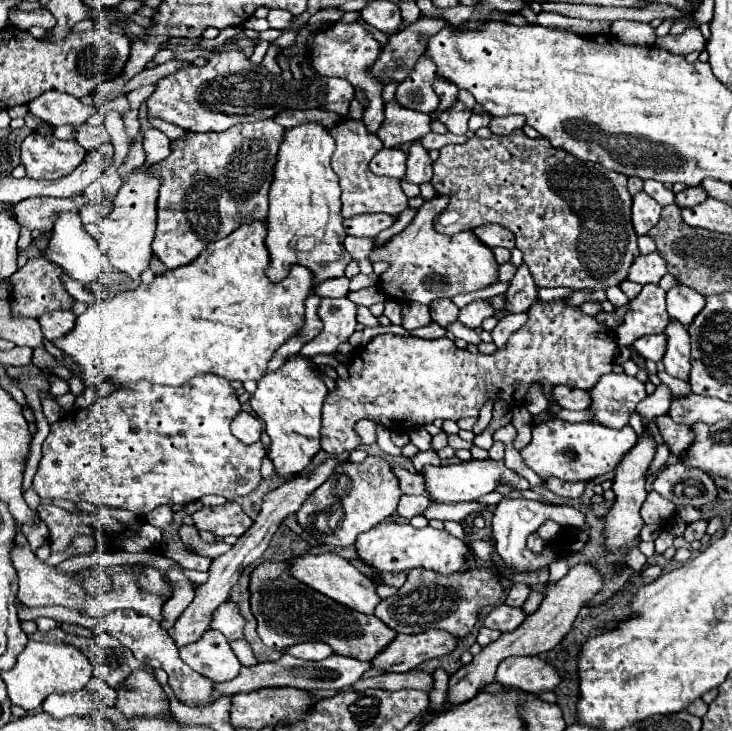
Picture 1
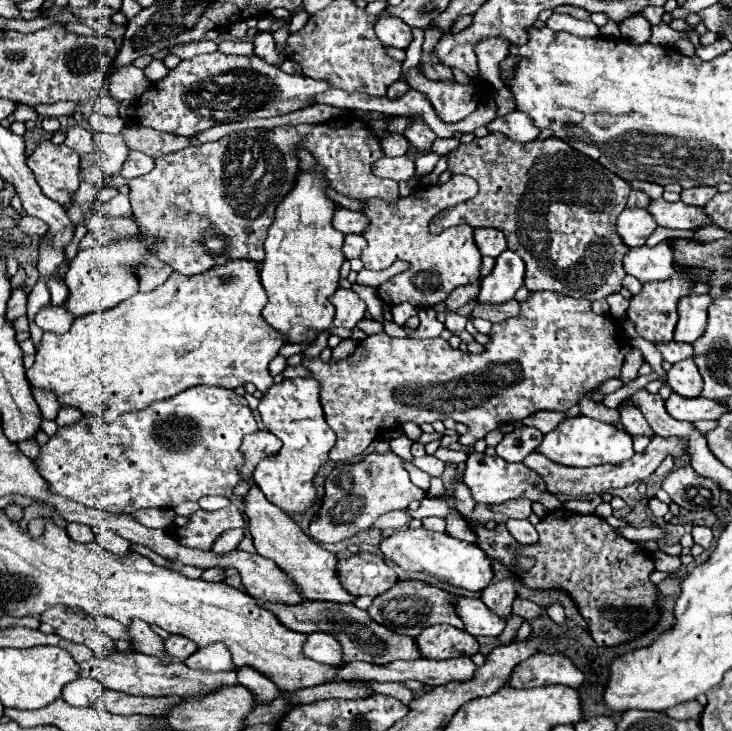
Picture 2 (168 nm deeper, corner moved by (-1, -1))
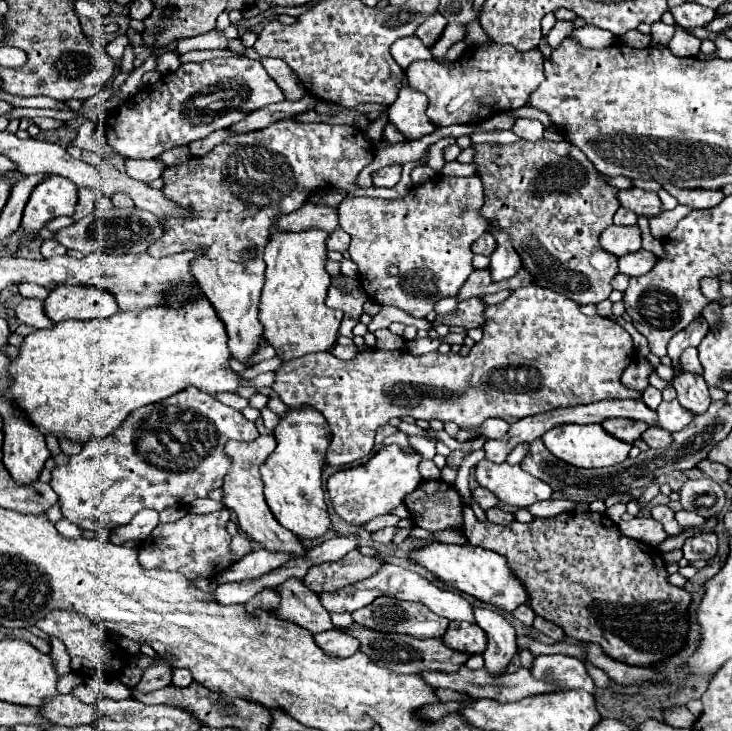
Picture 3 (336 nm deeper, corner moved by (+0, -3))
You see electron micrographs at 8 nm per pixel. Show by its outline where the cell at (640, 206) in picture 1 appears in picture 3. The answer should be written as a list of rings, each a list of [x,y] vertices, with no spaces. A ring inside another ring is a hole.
[[[612,224],[602,232],[600,242],[602,242],[604,250],[608,250],[610,254],[624,256],[624,254],[636,252],[642,248],[642,232],[640,232],[640,226]]]

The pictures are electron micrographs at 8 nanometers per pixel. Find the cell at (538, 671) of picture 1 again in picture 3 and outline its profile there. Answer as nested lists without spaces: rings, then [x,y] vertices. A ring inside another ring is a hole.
[[[536,656],[530,674],[532,678],[556,688],[580,688],[586,692],[594,690],[594,682],[588,676],[582,660],[572,656]]]

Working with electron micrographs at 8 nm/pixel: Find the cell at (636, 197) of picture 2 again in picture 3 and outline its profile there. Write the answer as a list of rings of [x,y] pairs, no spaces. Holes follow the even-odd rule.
[[[618,208],[618,212],[614,214],[614,224],[622,224],[622,226],[632,226],[638,222],[638,216],[628,210],[628,208]]]

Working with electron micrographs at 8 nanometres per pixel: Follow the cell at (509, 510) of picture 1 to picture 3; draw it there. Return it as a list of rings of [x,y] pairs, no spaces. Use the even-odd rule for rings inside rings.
[[[476,608],[476,622],[488,636],[488,646],[482,654],[486,668],[492,674],[502,674],[518,652],[516,630],[498,610],[490,608]]]

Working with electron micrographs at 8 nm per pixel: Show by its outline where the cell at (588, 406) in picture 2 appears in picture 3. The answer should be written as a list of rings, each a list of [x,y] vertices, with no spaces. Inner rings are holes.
[[[608,418],[602,422],[602,428],[612,436],[632,444],[634,440],[640,438],[640,434],[648,428],[648,424],[640,420],[628,420],[628,418]]]

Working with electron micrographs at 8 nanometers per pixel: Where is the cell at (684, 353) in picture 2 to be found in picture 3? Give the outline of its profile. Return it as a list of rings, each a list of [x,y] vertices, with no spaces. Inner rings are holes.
[[[688,348],[682,352],[680,356],[680,368],[686,372],[694,372],[694,374],[702,374],[702,366],[698,360],[698,352],[696,348]]]

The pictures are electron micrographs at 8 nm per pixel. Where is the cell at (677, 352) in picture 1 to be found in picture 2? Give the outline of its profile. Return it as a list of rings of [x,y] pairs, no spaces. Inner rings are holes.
[[[683,360],[671,366],[667,372],[667,384],[683,398],[699,398],[701,396],[701,374],[693,360]]]

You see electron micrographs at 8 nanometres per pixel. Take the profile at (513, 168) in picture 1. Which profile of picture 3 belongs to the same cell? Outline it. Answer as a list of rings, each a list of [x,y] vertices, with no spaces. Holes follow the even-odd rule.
[[[548,140],[474,144],[472,164],[476,168],[476,176],[482,178],[486,194],[480,214],[492,228],[502,228],[510,236],[534,284],[564,294],[578,304],[598,304],[608,300],[612,292],[612,280],[618,274],[618,258],[600,246],[600,234],[612,224],[612,216],[620,208],[618,188],[610,186],[606,178],[592,166],[592,162],[568,140],[558,144]]]

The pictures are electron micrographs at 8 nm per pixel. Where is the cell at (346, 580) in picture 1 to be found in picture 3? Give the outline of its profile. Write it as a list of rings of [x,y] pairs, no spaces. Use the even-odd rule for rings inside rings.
[[[272,434],[268,436],[258,436],[254,442],[228,442],[226,446],[226,454],[232,458],[232,468],[228,472],[228,476],[224,478],[224,504],[226,508],[230,508],[236,518],[238,518],[238,526],[240,530],[254,540],[256,544],[260,544],[264,550],[270,552],[284,552],[290,554],[290,558],[306,558],[306,548],[300,542],[300,538],[290,532],[288,528],[280,526],[280,522],[276,522],[276,518],[272,516],[264,494],[262,494],[262,482],[260,482],[260,466],[268,460],[268,456],[272,454],[272,450],[276,448],[276,440]]]

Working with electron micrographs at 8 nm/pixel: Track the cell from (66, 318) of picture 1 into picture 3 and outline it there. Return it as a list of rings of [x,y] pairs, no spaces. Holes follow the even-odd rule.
[[[32,298],[22,300],[16,306],[16,318],[22,324],[28,324],[28,326],[34,326],[34,328],[50,328],[50,326],[54,326],[54,322],[44,312],[44,302],[42,300],[32,300]]]

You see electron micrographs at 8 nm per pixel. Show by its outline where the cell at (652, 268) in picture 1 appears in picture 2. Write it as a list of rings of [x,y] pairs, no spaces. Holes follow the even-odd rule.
[[[663,240],[657,246],[631,248],[623,258],[623,268],[627,274],[635,276],[639,282],[659,282],[677,274],[673,268],[673,244]]]

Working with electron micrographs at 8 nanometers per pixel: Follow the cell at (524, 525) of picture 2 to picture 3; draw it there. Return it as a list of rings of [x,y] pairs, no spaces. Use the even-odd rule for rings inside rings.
[[[490,508],[486,510],[486,516],[490,522],[496,522],[496,524],[512,524],[514,522],[514,514],[512,512],[504,512],[500,508]]]

